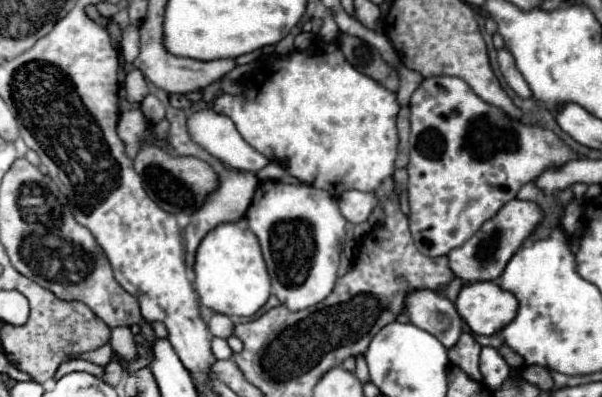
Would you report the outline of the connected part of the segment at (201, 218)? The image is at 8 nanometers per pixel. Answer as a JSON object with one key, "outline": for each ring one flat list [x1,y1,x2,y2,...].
{"outline":[[226,169,222,173,218,173,218,187,206,195,202,207,198,211,194,211,190,215,190,225,184,229,184,235,186,235,186,251,188,251,188,265,194,263,194,253,196,253,196,247,200,245,202,237,214,229,216,225,220,223,236,223,244,217,250,201,252,201,252,195,256,191,256,185,258,185,258,179,254,173,240,173,240,171,232,171,232,169]]}

